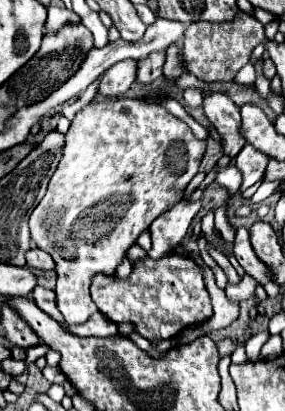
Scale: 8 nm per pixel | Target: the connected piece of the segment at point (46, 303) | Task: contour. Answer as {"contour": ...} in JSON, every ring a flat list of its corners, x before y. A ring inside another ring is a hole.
{"contour":[[37,285,32,291,32,297,40,309,46,311,46,313,52,313,52,319,56,319,56,321,64,323,64,319,62,319,60,311,58,311,58,309,56,309,56,305,54,305,53,290]]}

